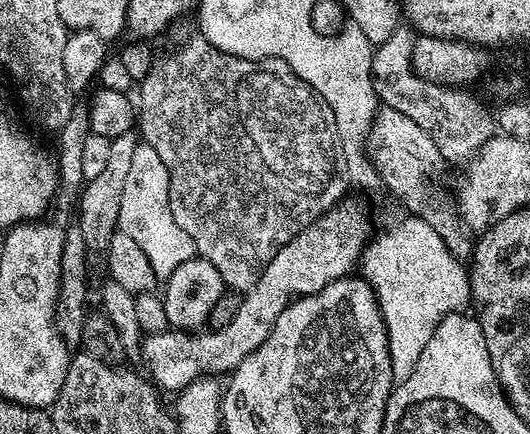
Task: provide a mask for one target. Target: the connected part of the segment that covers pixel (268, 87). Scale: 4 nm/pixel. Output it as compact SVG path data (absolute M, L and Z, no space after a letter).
M194 37L184 45L180 51L175 51L167 60L156 62L151 72L138 84L139 99L137 95L137 131L142 142L148 147L157 149L157 157L165 161L165 169L169 169L169 193L171 194L171 212L189 233L195 242L196 252L202 258L208 259L221 273L224 284L232 292L246 293L261 277L263 270L271 264L273 257L297 233L301 233L313 221L317 221L331 210L336 203L344 198L343 195L349 188L347 178L347 158L343 152L343 139L337 129L337 117L333 117L333 109L318 95L309 84L301 81L289 65L280 59L246 59L233 57L213 45L202 37Z

